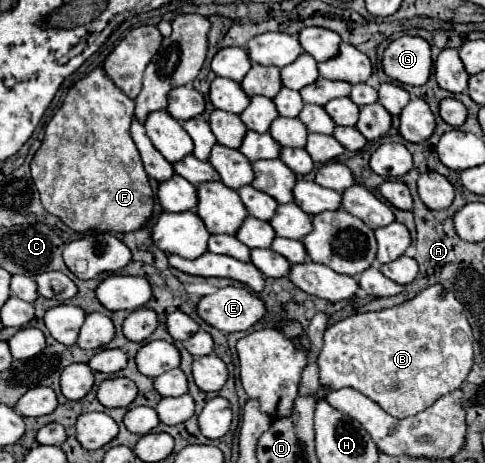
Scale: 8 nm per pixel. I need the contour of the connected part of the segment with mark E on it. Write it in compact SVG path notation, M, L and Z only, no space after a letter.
M228 286L200 298L196 312L206 324L228 334L256 324L264 314L264 302L246 288Z

